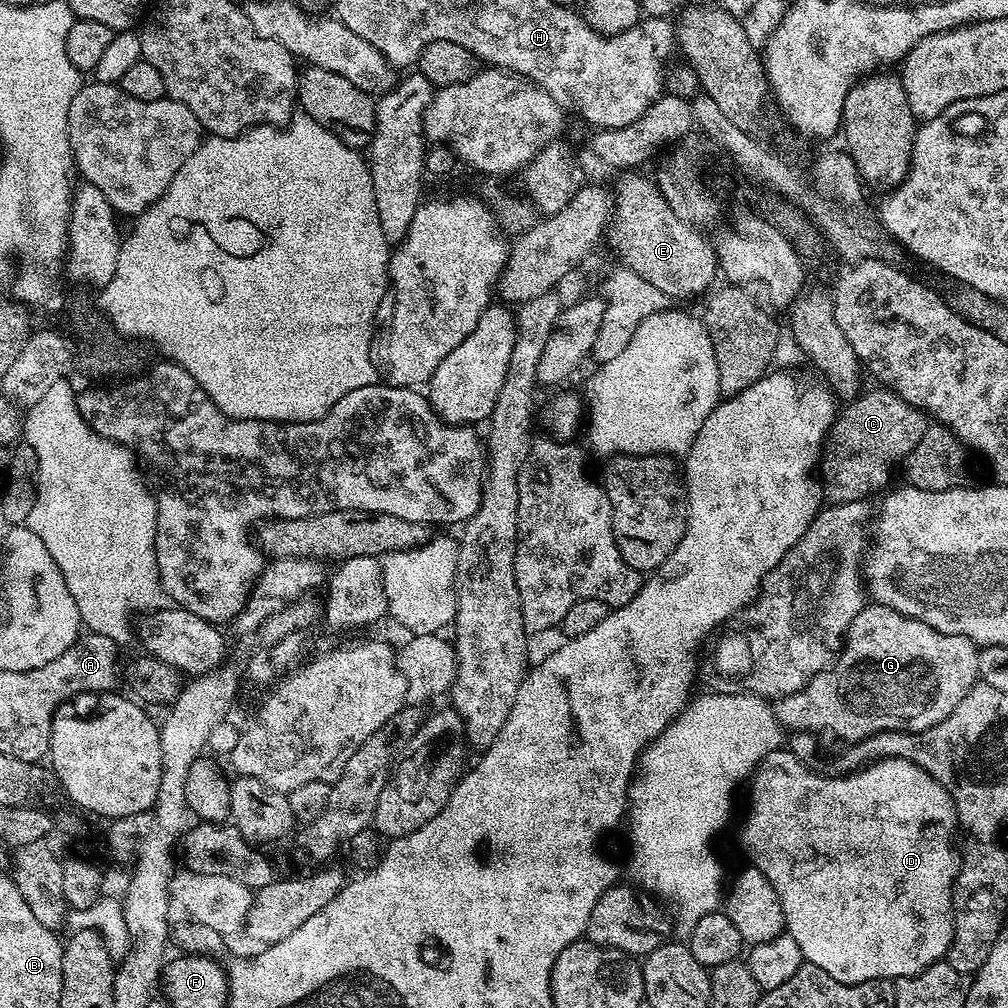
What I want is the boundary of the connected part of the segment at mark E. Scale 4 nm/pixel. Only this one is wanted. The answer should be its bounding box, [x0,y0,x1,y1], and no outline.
[610,174,718,301]

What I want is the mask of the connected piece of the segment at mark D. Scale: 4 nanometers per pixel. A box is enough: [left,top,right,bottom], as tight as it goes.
[740,750,961,984]

